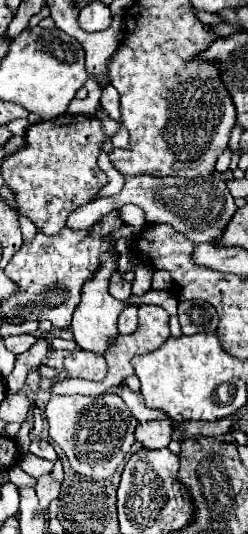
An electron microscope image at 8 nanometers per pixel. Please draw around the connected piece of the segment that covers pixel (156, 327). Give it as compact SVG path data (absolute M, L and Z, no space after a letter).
M138 305L138 319L140 319L138 329L134 333L130 333L130 335L118 335L118 339L110 345L108 355L104 355L106 363L108 363L108 375L106 375L104 381L100 381L100 383L84 383L84 381L76 381L76 379L64 379L62 383L56 383L56 387L52 387L52 391L58 393L58 395L74 395L74 393L80 393L80 395L102 395L104 391L108 391L110 387L118 385L128 375L132 375L134 369L130 365L130 359L134 355L144 355L144 353L156 351L170 337L170 331L168 331L170 315L162 307L158 307L158 305Z

